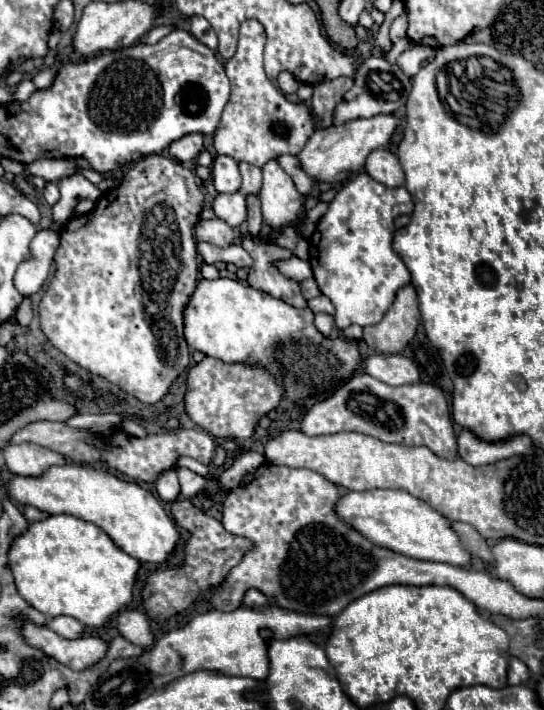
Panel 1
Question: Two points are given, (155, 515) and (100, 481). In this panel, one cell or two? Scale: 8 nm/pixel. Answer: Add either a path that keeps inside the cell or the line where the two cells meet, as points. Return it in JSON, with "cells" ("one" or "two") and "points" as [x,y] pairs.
{"cells":"one","points":[[115,498]]}

